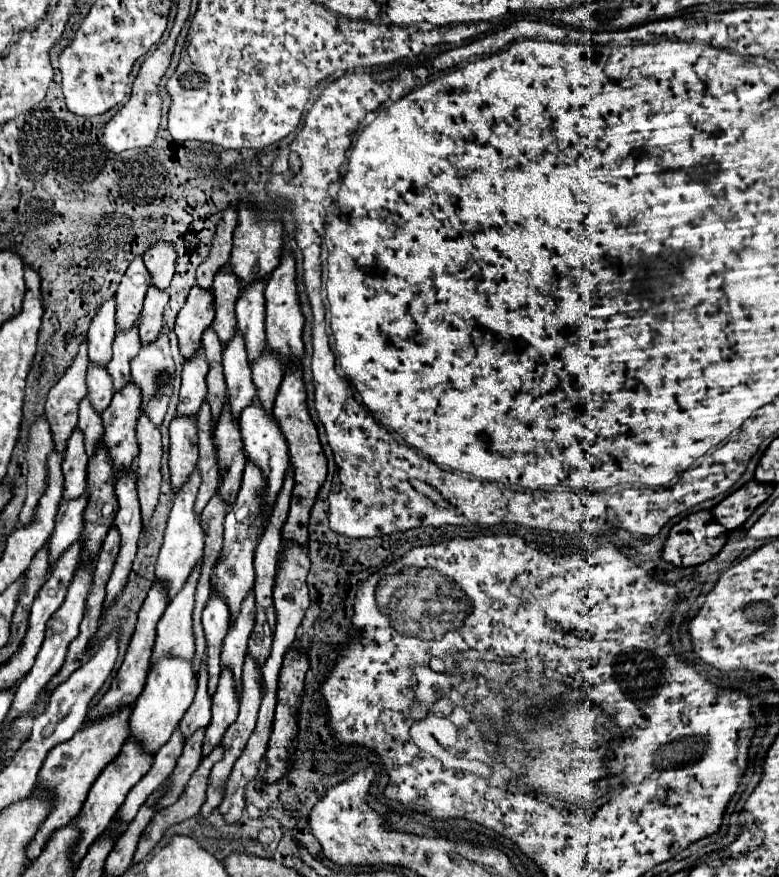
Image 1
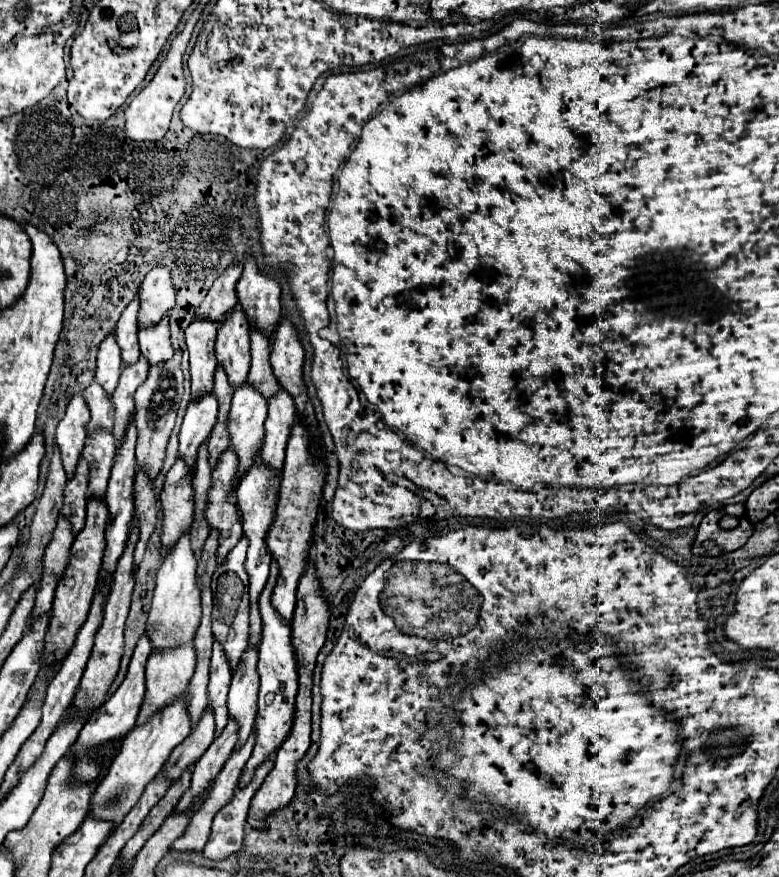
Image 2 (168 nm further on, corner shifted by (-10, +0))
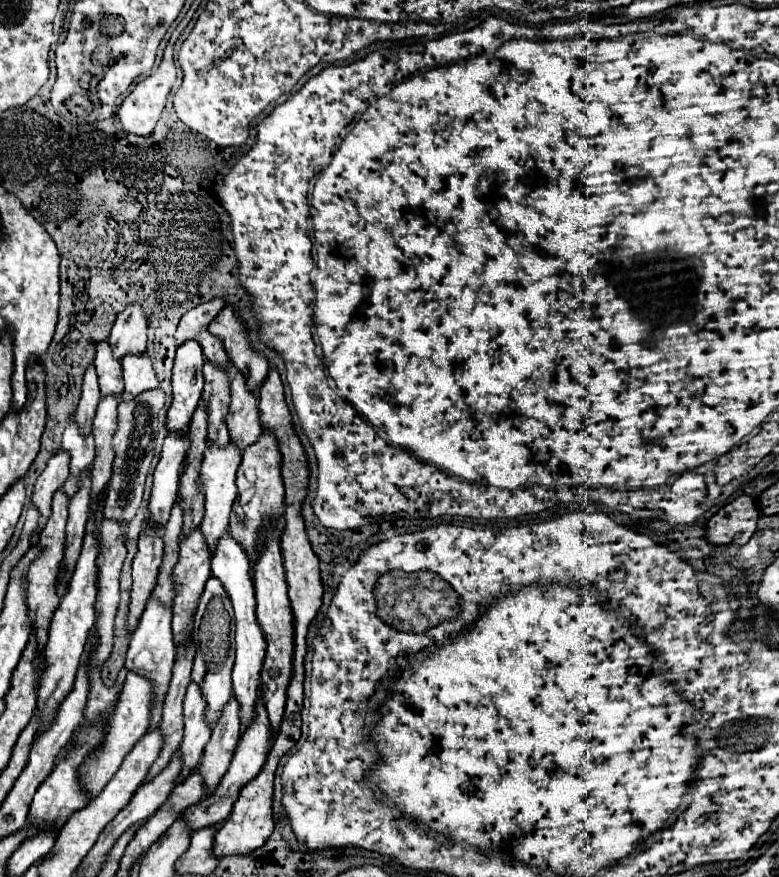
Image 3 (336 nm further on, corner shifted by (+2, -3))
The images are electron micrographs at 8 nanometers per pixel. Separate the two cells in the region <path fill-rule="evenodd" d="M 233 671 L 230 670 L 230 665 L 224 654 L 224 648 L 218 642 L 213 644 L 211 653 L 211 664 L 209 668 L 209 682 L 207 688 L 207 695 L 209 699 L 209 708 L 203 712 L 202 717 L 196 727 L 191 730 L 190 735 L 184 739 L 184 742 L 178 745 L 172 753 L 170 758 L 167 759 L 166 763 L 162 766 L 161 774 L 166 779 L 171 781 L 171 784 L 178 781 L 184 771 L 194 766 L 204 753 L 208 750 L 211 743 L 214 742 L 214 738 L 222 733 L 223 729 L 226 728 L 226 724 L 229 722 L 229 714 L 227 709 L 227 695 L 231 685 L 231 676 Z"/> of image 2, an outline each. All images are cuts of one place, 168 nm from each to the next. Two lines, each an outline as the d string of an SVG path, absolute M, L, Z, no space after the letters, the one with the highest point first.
M218 642L213 644L207 695L209 708L215 719L215 736L220 735L229 722L227 695L231 685L233 671L224 654L224 648Z
M207 708L196 727L191 730L190 735L184 742L178 745L170 758L162 766L161 774L171 781L171 784L178 781L184 771L194 766L204 753L208 750L215 738L215 719L213 711Z

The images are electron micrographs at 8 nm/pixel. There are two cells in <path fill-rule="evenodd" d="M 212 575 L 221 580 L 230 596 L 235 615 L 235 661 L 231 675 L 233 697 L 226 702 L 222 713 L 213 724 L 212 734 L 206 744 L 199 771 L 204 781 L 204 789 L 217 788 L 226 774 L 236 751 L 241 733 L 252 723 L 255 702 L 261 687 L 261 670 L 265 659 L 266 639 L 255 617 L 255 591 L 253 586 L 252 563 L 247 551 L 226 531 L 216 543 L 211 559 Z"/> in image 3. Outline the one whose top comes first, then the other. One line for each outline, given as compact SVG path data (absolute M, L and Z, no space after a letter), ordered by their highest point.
M226 531L216 543L211 559L212 575L221 580L230 596L235 615L235 661L231 675L233 697L240 702L241 733L252 723L255 702L261 687L261 670L265 659L266 639L255 617L255 591L253 586L252 563L247 551Z
M231 697L213 724L210 740L199 762L199 771L206 790L217 788L231 764L241 736L239 706L238 699Z

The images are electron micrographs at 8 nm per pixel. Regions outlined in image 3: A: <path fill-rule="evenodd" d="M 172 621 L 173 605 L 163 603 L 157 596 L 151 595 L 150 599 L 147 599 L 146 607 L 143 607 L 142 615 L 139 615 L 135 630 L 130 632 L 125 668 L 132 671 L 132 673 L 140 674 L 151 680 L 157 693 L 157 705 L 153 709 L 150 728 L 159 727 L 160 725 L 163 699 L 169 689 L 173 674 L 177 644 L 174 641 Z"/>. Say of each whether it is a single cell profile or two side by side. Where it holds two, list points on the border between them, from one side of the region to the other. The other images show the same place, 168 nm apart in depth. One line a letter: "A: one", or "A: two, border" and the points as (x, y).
A: one

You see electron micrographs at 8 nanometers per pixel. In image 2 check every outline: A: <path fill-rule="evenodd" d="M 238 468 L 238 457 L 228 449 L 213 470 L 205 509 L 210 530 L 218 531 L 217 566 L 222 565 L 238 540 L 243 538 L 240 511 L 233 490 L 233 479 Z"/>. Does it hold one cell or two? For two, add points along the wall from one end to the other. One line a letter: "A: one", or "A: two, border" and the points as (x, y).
A: one

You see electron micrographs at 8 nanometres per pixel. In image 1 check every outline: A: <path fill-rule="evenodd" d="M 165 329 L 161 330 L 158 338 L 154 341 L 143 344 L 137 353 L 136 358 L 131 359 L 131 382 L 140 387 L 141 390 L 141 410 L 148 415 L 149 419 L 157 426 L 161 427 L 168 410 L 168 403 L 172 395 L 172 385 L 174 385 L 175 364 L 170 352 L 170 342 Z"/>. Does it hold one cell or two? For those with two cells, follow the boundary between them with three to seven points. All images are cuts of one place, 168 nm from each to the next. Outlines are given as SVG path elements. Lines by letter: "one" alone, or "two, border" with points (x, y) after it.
A: one

